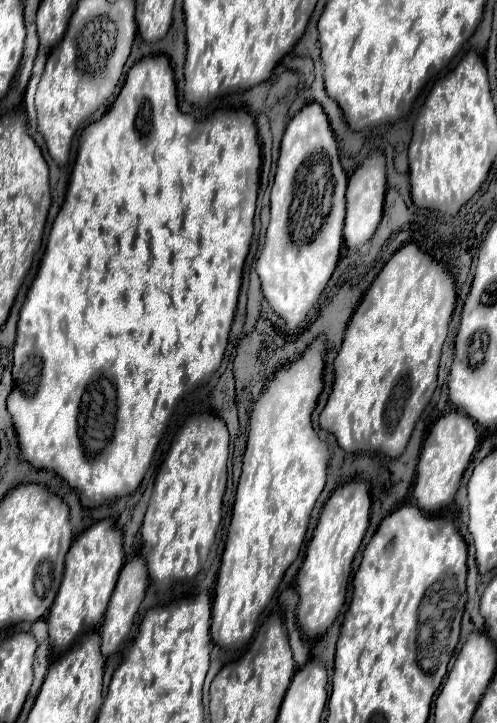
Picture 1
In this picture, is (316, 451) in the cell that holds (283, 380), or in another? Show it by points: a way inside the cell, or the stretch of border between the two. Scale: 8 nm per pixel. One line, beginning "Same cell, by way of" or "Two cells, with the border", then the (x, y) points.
Same cell, by way of (291, 422)

